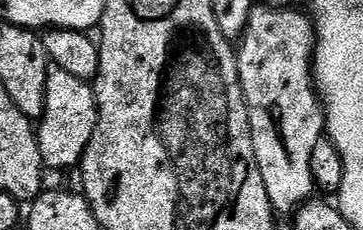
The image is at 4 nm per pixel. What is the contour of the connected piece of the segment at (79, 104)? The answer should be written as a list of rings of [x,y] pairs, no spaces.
[[[49,66],[46,77],[44,113],[35,128],[36,140],[42,153],[45,168],[64,171],[67,167],[79,168],[80,158],[90,145],[90,137],[96,128],[96,93],[87,79],[73,77],[66,69]]]

